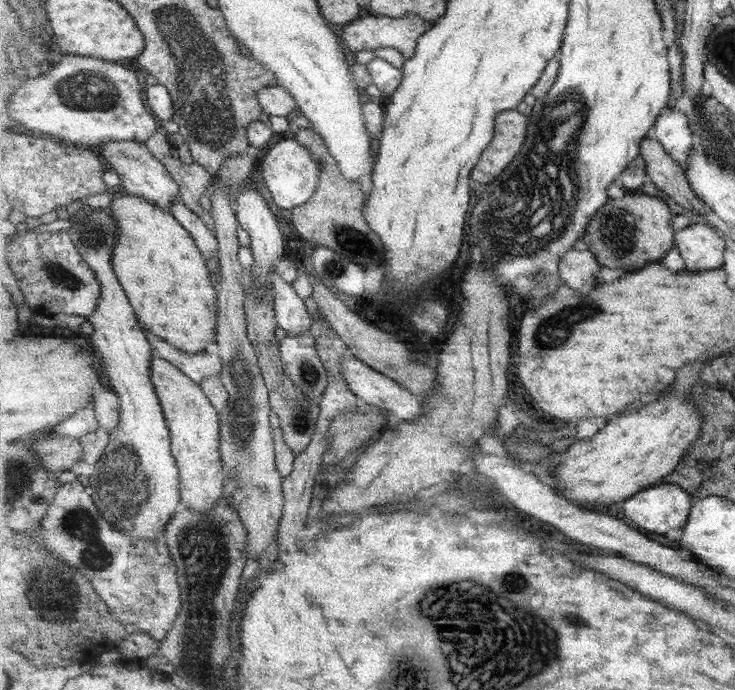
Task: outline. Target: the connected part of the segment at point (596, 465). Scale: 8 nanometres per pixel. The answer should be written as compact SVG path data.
M665 398L653 404L647 404L631 414L625 412L623 416L613 418L597 436L593 438L577 439L565 453L563 460L557 465L554 472L556 490L565 498L585 506L589 504L615 504L635 496L638 492L645 491L662 482L664 476L671 474L674 468L680 466L681 459L685 456L693 442L701 432L701 414L687 398Z

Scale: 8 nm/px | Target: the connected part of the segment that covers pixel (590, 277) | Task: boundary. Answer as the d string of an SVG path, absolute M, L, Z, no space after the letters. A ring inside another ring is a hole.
M583 244L569 249L560 258L560 278L582 295L591 292L599 280L601 262L595 253Z

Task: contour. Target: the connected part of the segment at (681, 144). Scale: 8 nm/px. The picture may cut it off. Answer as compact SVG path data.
M673 107L667 108L656 120L652 137L657 139L676 161L686 164L693 149L693 131L687 114Z

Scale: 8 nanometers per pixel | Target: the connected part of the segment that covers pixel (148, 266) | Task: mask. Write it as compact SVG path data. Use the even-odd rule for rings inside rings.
M122 189L117 190L109 208L113 219L119 221L119 236L112 254L113 271L123 285L142 326L184 351L201 353L208 349L214 350L218 327L216 278L212 276L208 261L191 233L174 215L159 208L153 201L133 196Z

